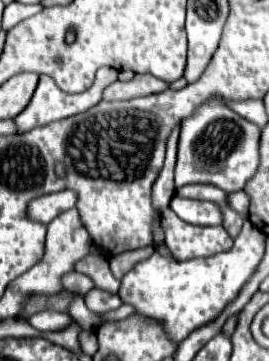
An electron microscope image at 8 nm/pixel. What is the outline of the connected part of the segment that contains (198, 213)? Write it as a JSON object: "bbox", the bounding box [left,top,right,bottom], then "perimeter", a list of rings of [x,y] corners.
{"bbox":[169,195,222,226],"perimeter":[[[175,195],[169,206],[184,222],[198,224],[198,226],[216,226],[216,224],[222,224],[222,214],[220,214],[216,204],[188,200],[188,198]]]}

